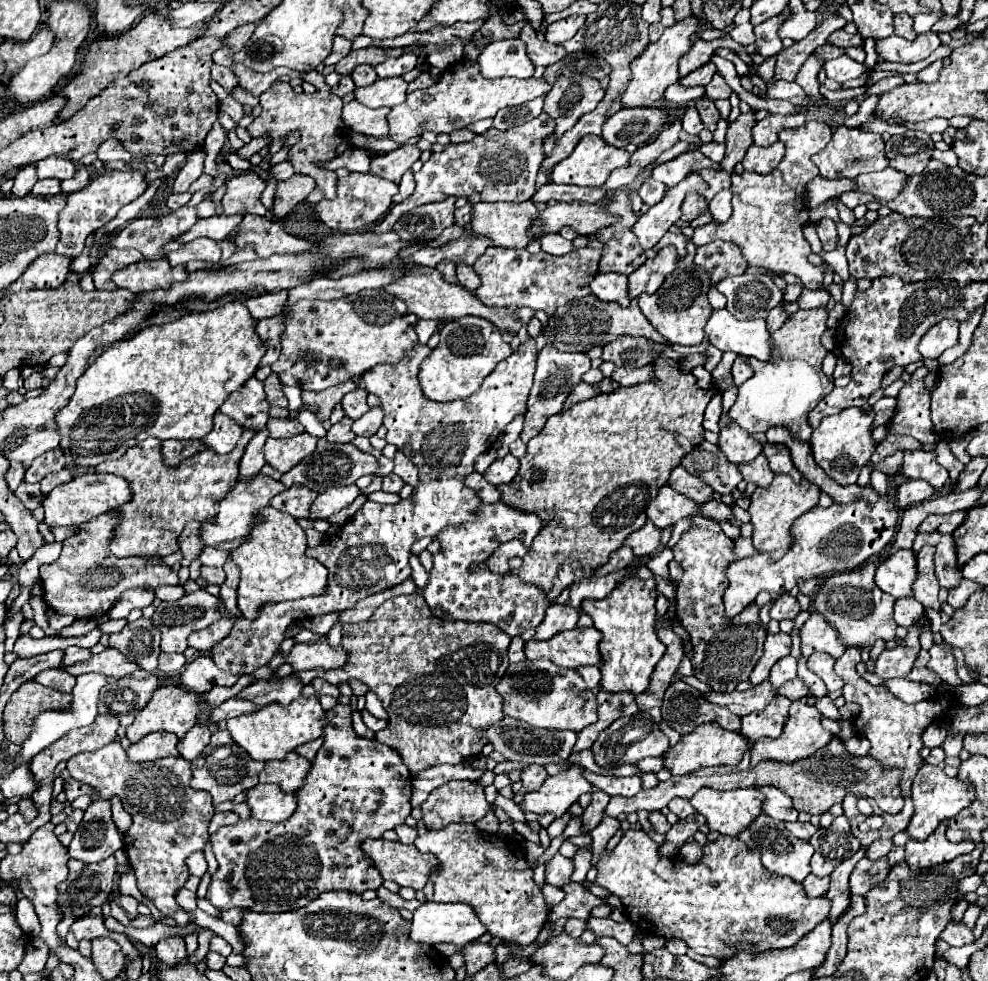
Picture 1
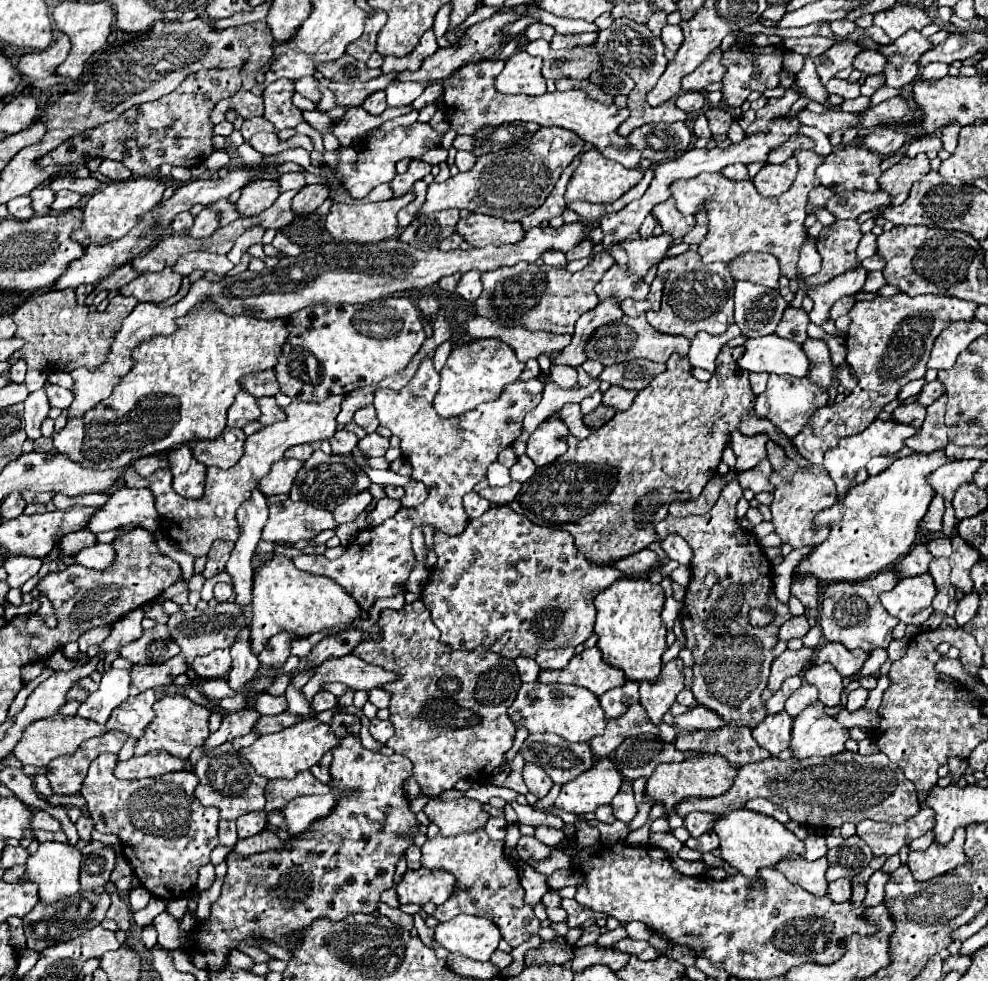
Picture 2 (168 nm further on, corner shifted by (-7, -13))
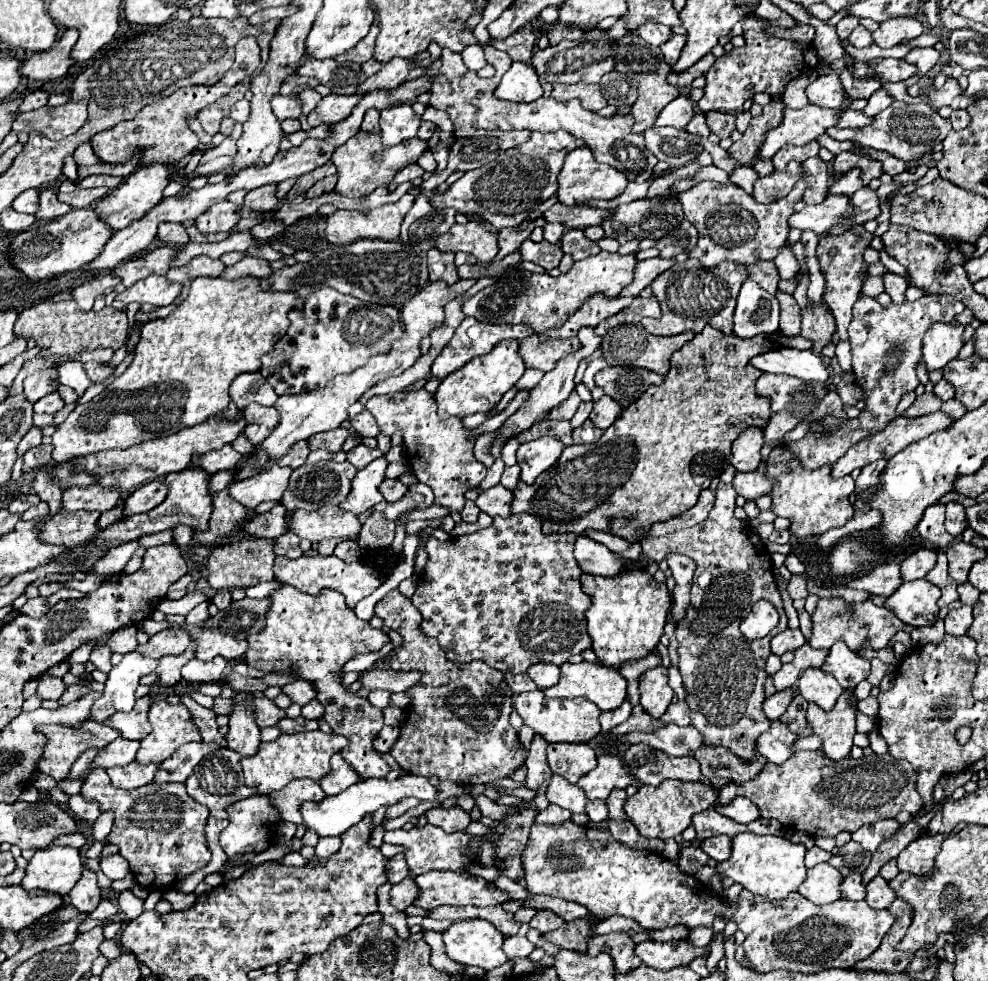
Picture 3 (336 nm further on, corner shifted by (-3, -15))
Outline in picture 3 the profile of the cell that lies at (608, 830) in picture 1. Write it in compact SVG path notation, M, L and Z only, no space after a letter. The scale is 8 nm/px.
M614 790L608 800L606 800L606 806L610 810L610 818L612 820L626 820L626 812L624 812L624 804L626 804L628 796L624 790Z

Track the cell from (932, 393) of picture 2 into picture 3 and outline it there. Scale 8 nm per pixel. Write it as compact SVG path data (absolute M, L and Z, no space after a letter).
M944 378L938 382L938 384L934 384L934 396L938 396L942 402L946 402L946 400L950 400L952 396L954 396L954 388L952 388L952 384L948 384Z

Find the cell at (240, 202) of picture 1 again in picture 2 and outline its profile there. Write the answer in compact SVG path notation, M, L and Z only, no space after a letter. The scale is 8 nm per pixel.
M270 178L254 180L246 188L242 188L242 196L236 202L238 212L242 216L256 216L266 208L270 208L276 202L278 194L280 194L280 186L276 180L270 180Z

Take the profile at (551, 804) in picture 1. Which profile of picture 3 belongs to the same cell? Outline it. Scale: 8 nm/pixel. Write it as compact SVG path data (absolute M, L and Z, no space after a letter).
M612 754L598 756L598 766L578 780L578 788L586 792L588 800L606 800L614 788L626 788L630 784L634 784L632 776L628 776L622 760Z

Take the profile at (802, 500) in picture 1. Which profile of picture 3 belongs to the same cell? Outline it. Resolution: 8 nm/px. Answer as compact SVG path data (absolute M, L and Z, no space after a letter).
M778 446L778 448L772 448L772 452L770 452L768 464L766 464L766 474L768 474L768 480L772 482L772 494L770 494L772 496L772 512L776 516L790 520L790 534L796 536L798 540L804 540L810 536L820 536L820 534L828 532L830 528L844 526L854 514L852 502L850 502L850 496L854 494L854 480L852 478L834 480L830 476L830 466L822 466L816 470L804 470L800 466L800 462L796 460L796 456L792 456L790 452L786 452L784 448Z

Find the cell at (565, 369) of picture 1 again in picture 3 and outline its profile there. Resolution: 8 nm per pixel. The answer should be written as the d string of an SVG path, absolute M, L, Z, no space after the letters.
M550 436L522 444L518 448L518 464L522 468L520 480L532 484L540 472L548 470L560 458L562 450L564 444Z

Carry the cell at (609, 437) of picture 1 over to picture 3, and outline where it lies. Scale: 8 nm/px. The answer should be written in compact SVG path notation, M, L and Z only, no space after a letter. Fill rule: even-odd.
M704 328L704 332L696 334L692 342L672 354L670 372L664 382L660 386L650 386L636 402L632 402L622 412L620 420L606 428L596 444L566 446L558 462L542 472L534 484L520 480L514 490L512 514L528 512L536 516L548 534L584 534L592 528L614 532L628 542L640 542L652 524L670 520L698 502L700 492L726 470L730 446L746 428L764 428L768 424L768 398L760 398L754 392L754 384L762 372L748 366L748 360L770 348L774 348L774 344L766 336L742 340L738 336L724 336L714 328ZM690 460L700 460L700 486L694 482Z

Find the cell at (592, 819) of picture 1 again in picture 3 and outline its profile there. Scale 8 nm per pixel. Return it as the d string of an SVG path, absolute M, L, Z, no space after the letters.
M602 800L588 802L586 810L588 810L588 818L590 818L592 822L602 822L602 820L608 820L608 808L606 808L606 804L604 804Z

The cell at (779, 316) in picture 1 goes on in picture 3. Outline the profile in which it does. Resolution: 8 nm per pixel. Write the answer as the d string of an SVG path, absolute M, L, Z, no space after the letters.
M776 292L776 298L780 302L780 332L784 336L798 336L800 334L800 306L790 294Z

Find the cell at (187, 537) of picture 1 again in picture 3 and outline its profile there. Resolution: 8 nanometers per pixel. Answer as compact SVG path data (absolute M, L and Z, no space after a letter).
M250 538L250 540L242 540L242 542L234 542L234 544L228 542L228 544L216 546L206 560L208 584L214 590L232 590L232 588L246 588L246 586L254 586L258 582L274 580L272 544L274 544L274 540Z

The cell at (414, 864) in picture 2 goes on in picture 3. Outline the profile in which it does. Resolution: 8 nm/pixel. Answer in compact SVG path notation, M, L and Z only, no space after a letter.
M396 854L388 860L388 880L392 884L398 884L402 882L404 878L410 876L410 870L408 870L408 864L404 860L404 854Z

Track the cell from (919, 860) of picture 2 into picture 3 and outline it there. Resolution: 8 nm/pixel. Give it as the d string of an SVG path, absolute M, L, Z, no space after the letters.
M934 834L934 836L920 836L918 840L910 842L898 854L900 872L908 872L914 876L932 876L934 860L940 854L940 844L944 838L946 838L944 834Z

